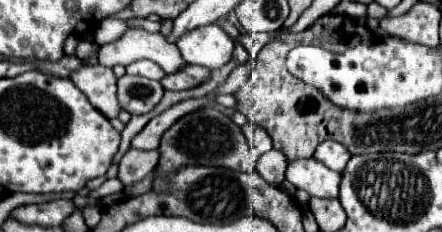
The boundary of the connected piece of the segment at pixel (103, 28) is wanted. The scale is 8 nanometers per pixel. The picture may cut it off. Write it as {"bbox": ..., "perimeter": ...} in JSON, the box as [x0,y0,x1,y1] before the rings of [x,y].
{"bbox":[96,17,126,43],"perimeter":[[[108,17],[104,19],[98,29],[96,29],[96,41],[98,43],[110,43],[110,41],[116,41],[122,37],[122,33],[126,31],[126,21],[118,21],[114,17]]]}

